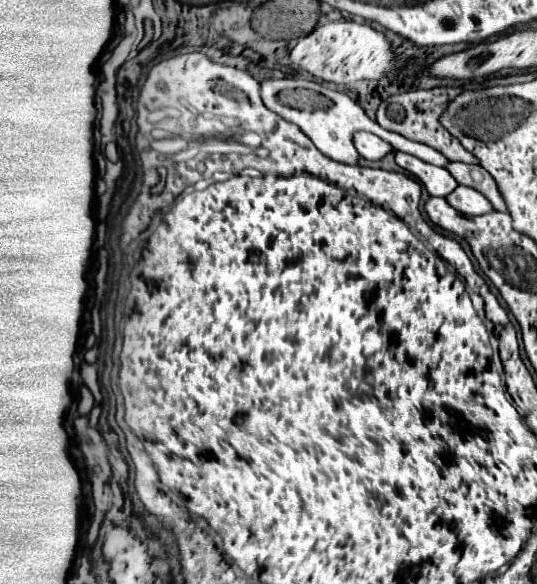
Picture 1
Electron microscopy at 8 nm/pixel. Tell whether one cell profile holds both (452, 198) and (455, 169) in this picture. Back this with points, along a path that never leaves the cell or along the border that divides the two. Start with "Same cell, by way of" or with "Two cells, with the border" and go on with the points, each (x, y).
Two cells, with the border (456, 184), (466, 185), (481, 193), (487, 199), (488, 204), (492, 205), (494, 212)

